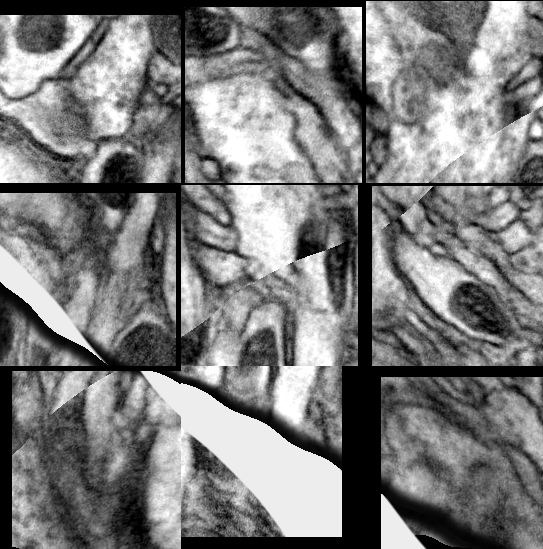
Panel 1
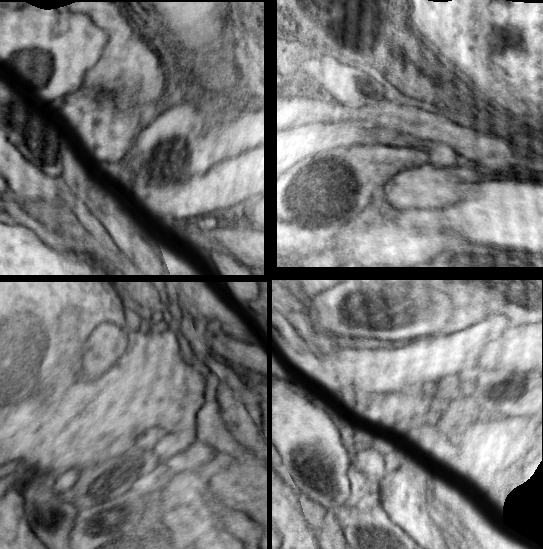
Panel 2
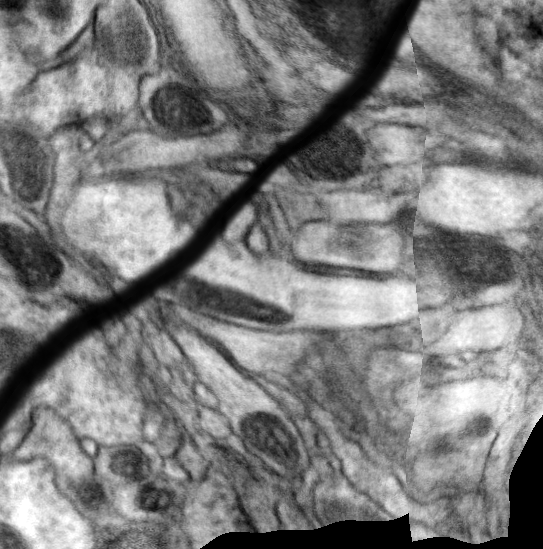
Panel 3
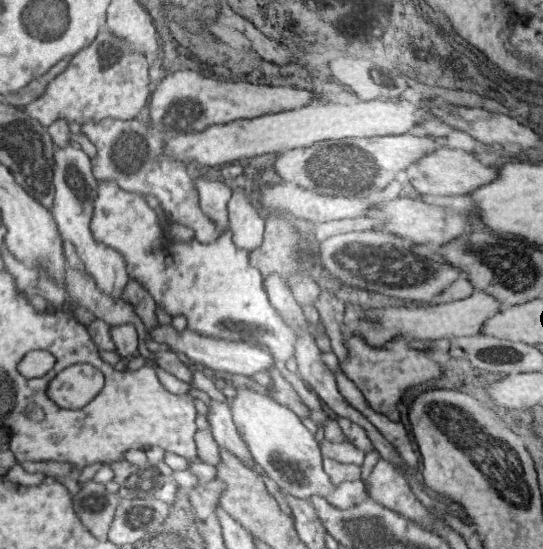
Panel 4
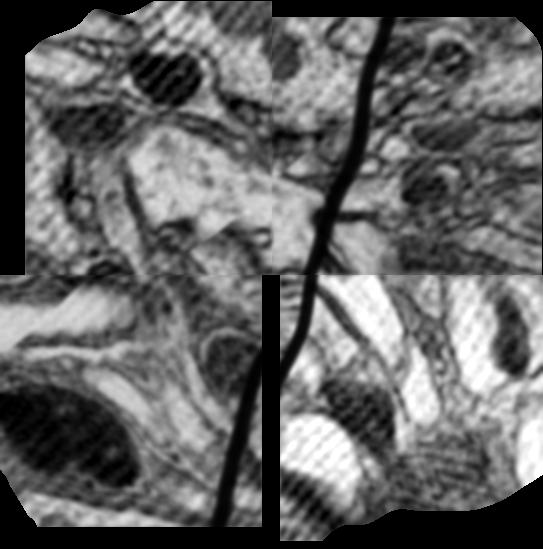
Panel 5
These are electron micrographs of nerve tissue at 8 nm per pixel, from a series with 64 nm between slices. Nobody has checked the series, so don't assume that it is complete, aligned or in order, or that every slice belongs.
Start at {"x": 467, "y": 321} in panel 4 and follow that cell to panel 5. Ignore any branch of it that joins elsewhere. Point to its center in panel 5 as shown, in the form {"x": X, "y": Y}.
{"x": 234, "y": 200}

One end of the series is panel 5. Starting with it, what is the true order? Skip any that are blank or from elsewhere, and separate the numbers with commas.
5, 3, 1, 2, 4

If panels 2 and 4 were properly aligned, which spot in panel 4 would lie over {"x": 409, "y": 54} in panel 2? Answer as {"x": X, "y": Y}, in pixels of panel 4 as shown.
{"x": 419, "y": 41}

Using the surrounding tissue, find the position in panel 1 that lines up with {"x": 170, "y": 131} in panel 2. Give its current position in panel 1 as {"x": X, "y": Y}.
{"x": 98, "y": 176}

